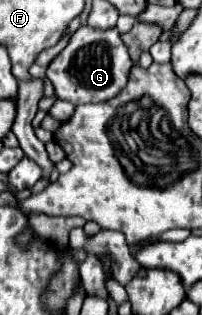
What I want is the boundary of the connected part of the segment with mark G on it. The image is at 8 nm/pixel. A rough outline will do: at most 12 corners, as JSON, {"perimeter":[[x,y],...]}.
{"perimeter":[[85,25],[47,67],[59,99],[113,99],[133,61],[115,27]]}

